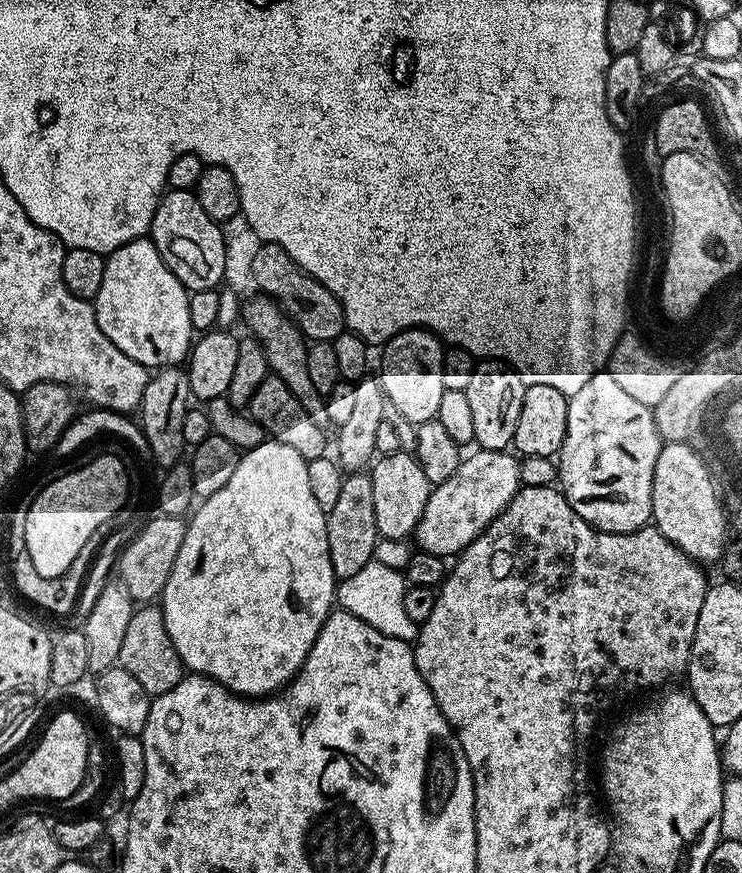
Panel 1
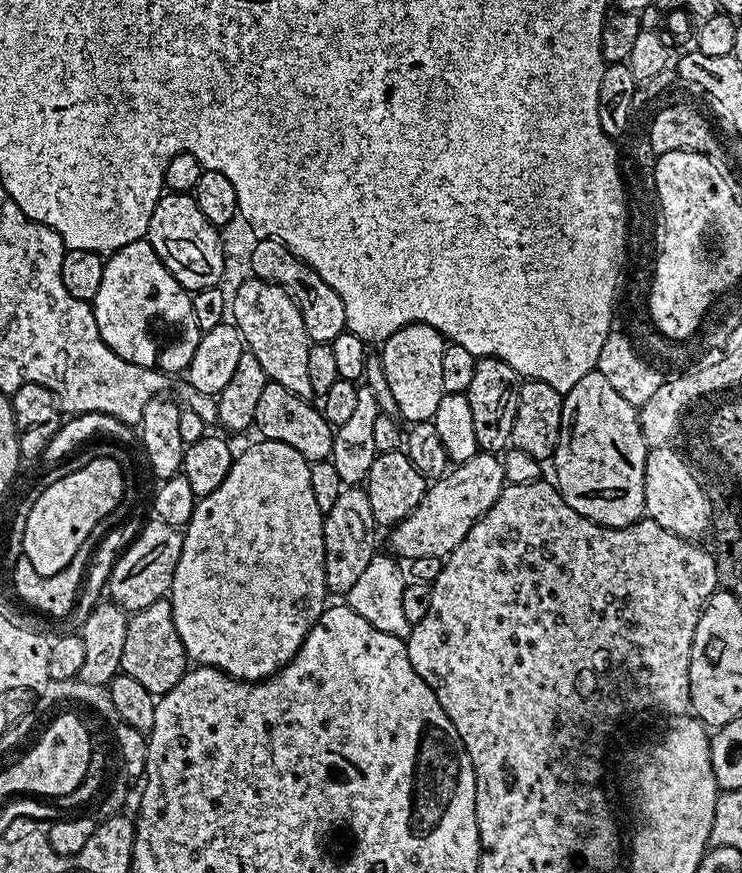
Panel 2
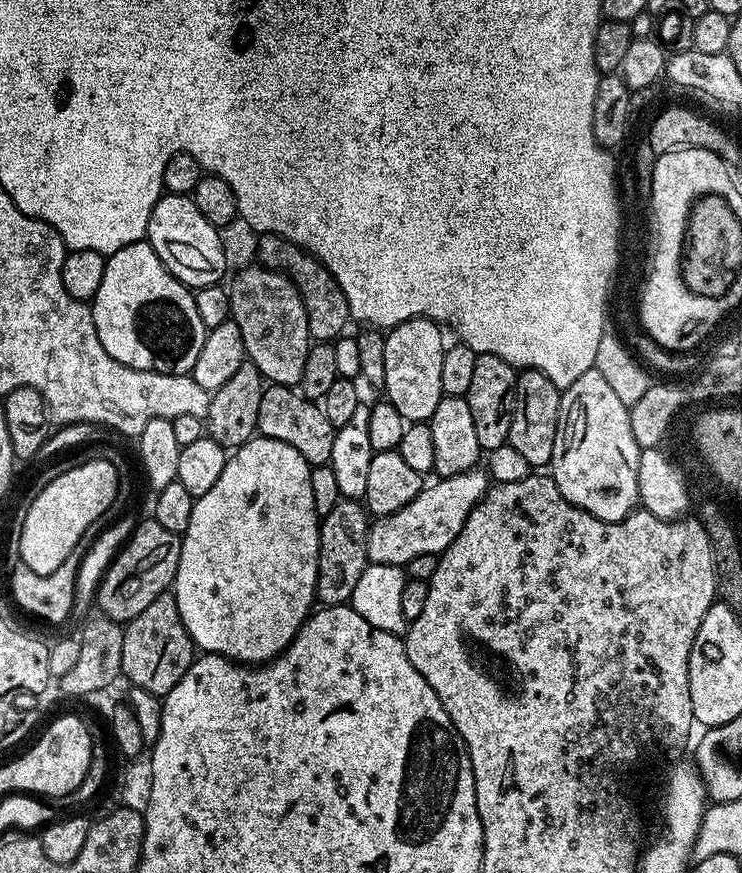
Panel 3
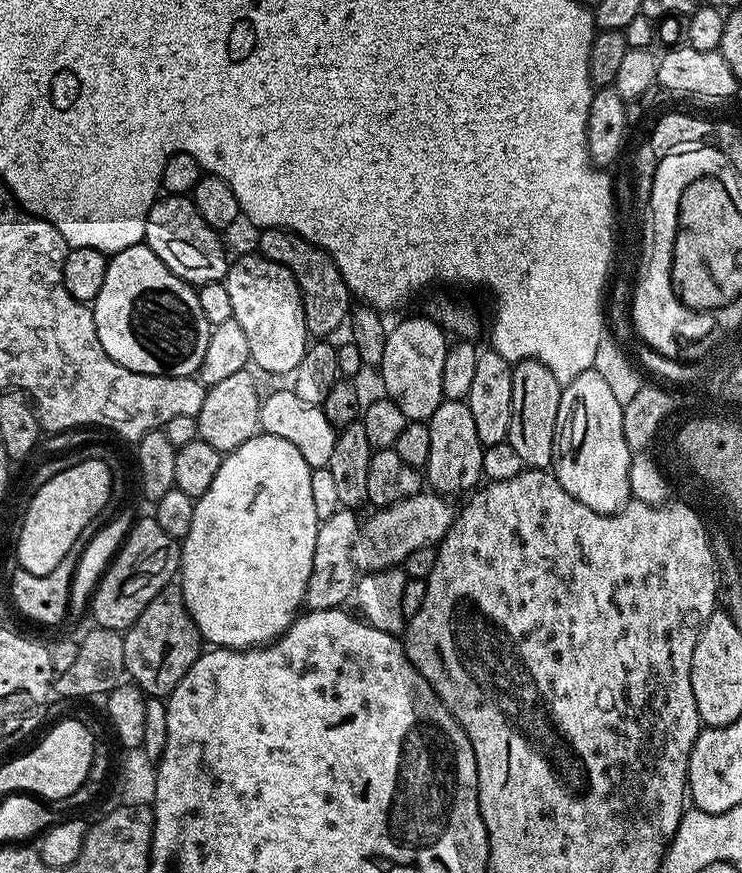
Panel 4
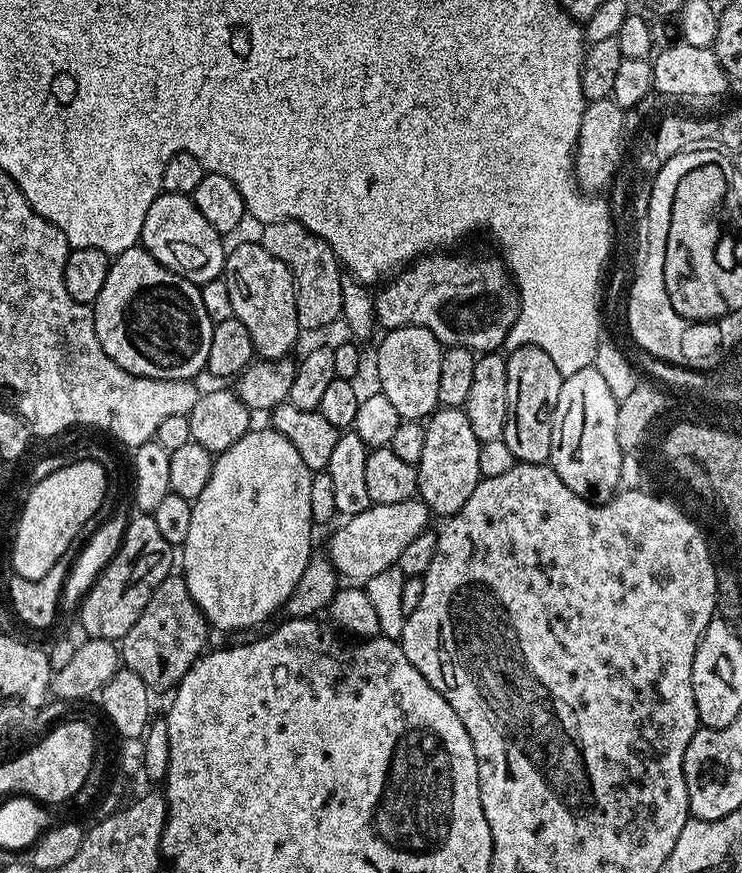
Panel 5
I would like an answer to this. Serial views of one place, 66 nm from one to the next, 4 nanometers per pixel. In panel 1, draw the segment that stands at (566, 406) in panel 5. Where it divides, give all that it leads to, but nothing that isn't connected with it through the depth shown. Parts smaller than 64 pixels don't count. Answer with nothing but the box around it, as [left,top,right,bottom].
[558,370,661,532]

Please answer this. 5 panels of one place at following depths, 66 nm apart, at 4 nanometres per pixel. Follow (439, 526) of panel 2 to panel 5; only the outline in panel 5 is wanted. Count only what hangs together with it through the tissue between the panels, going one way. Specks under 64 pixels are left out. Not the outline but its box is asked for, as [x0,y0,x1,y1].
[327,498,430,582]

